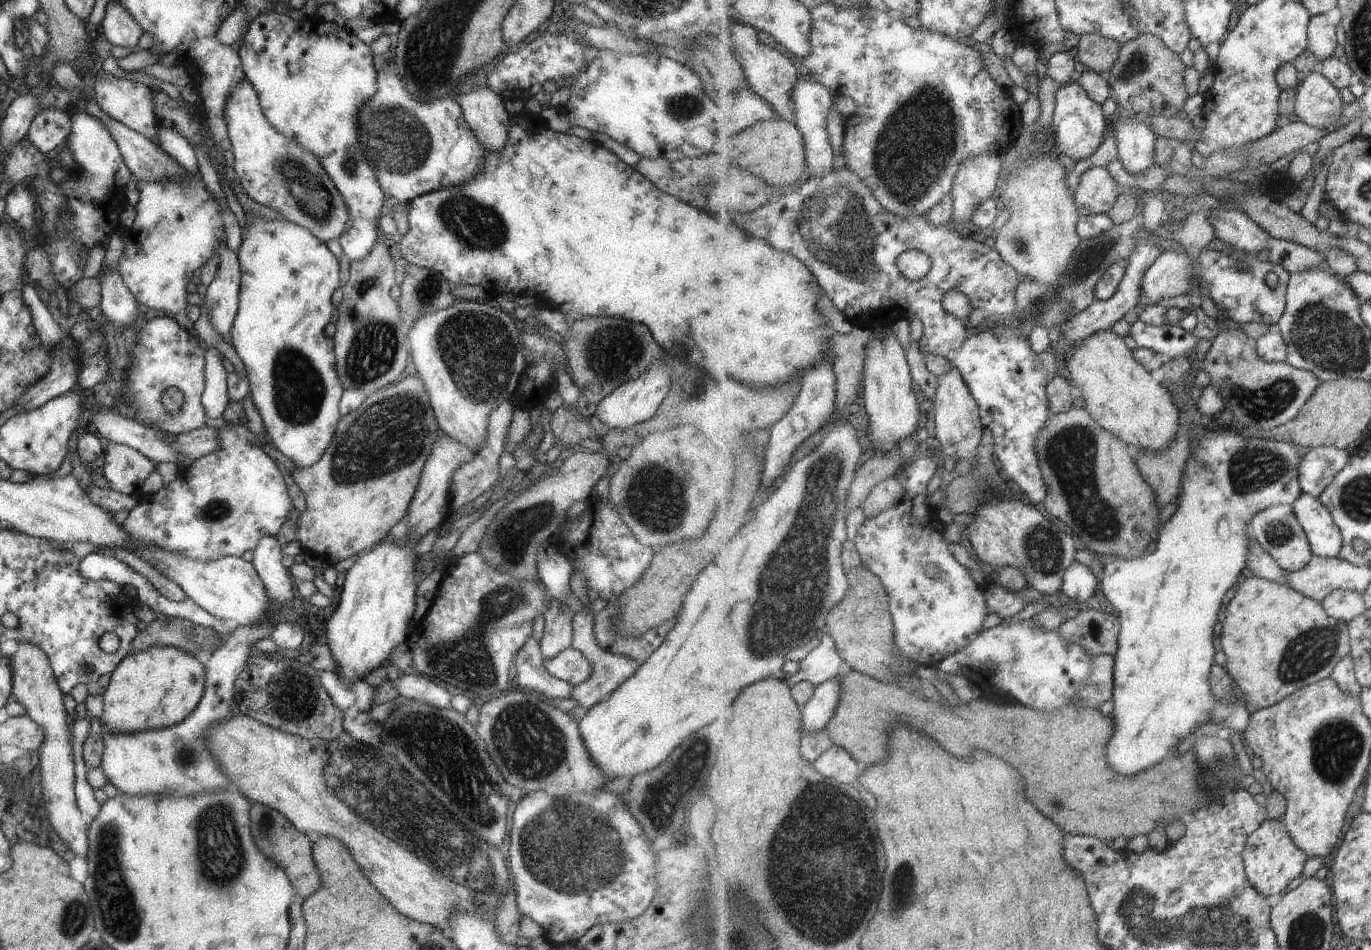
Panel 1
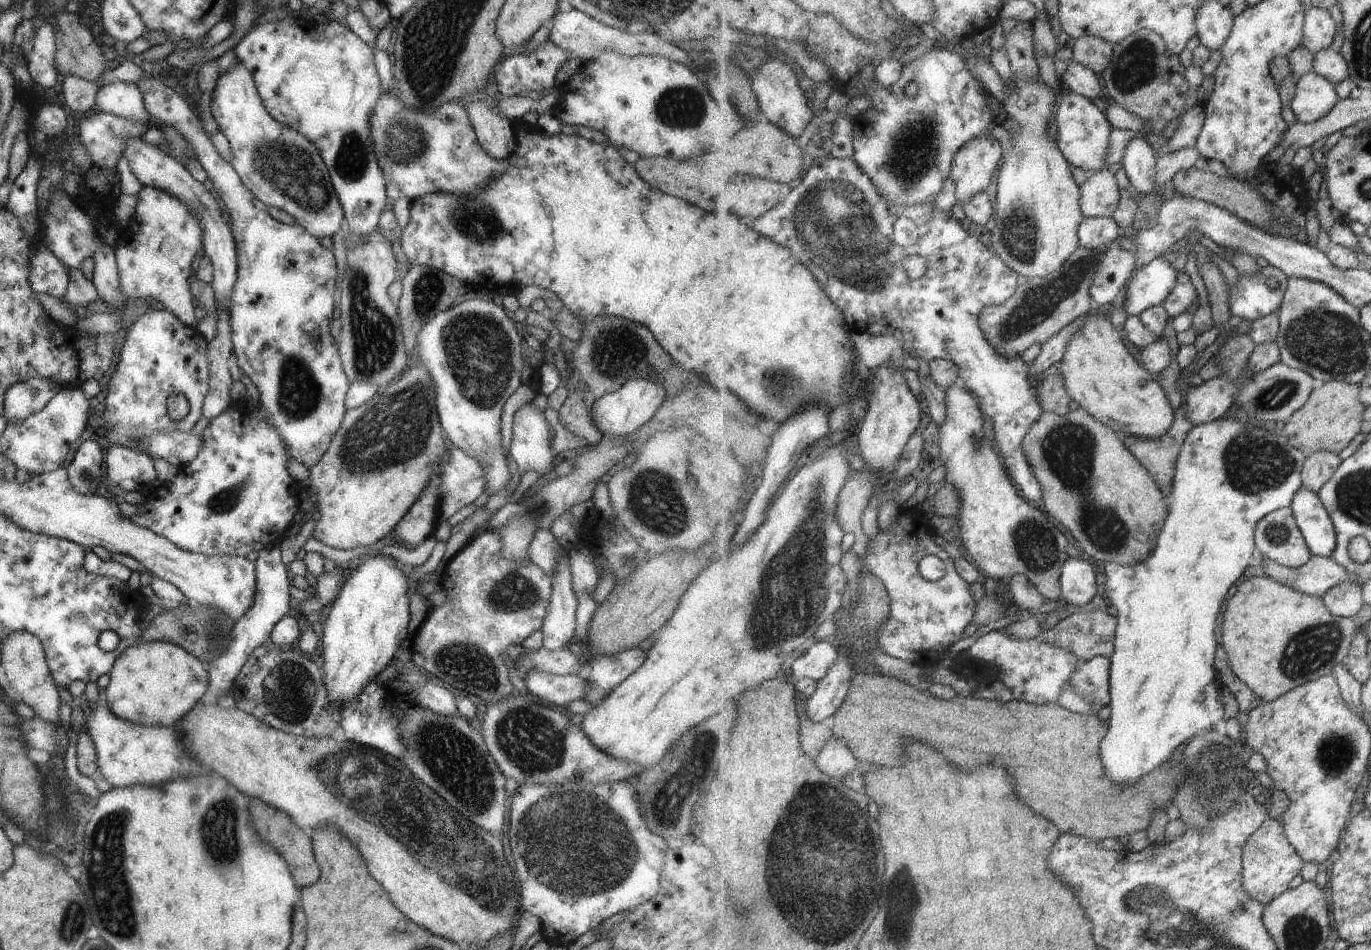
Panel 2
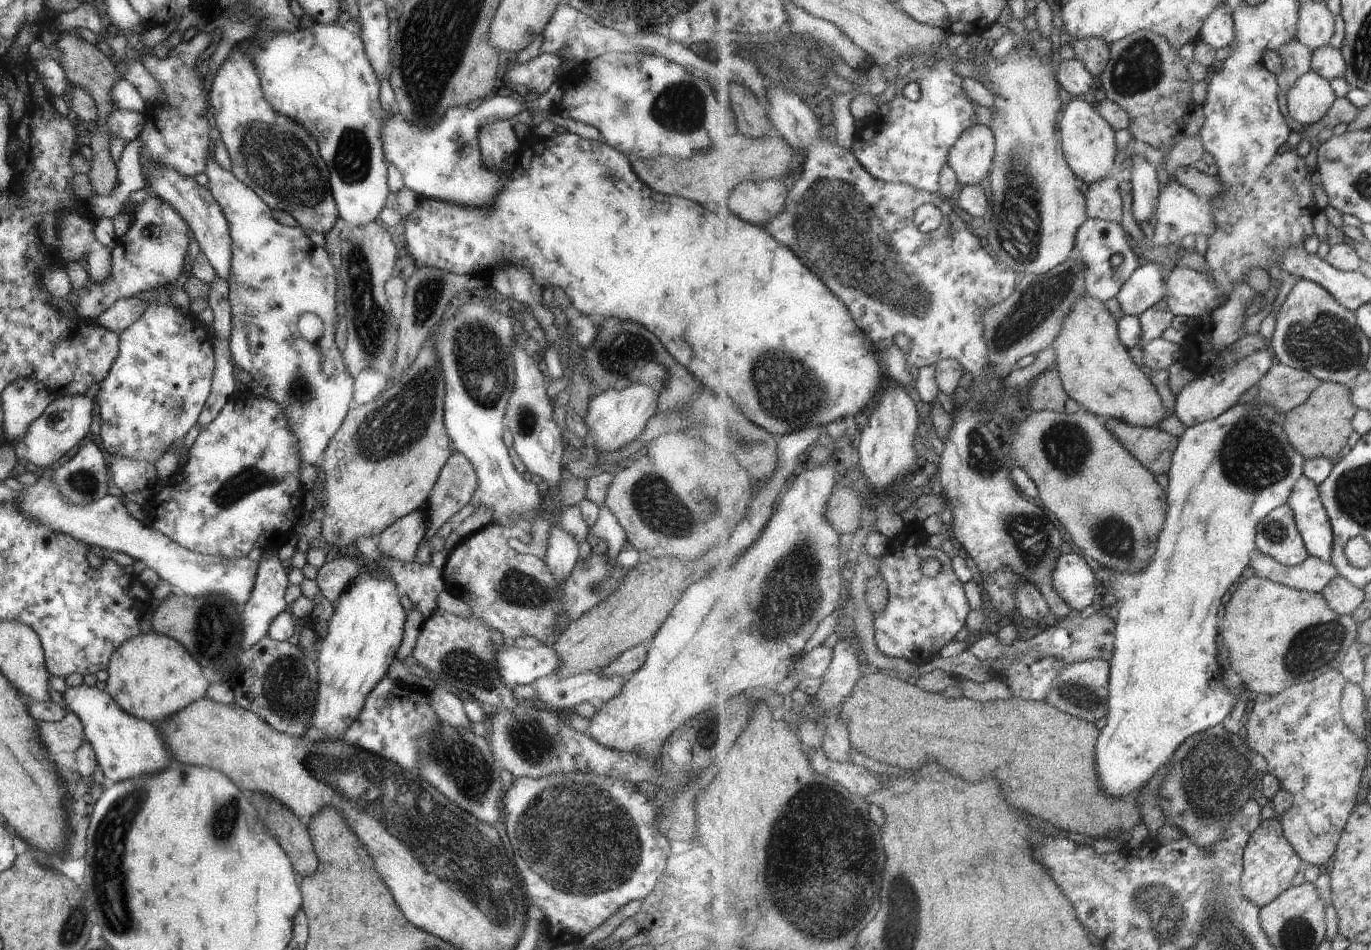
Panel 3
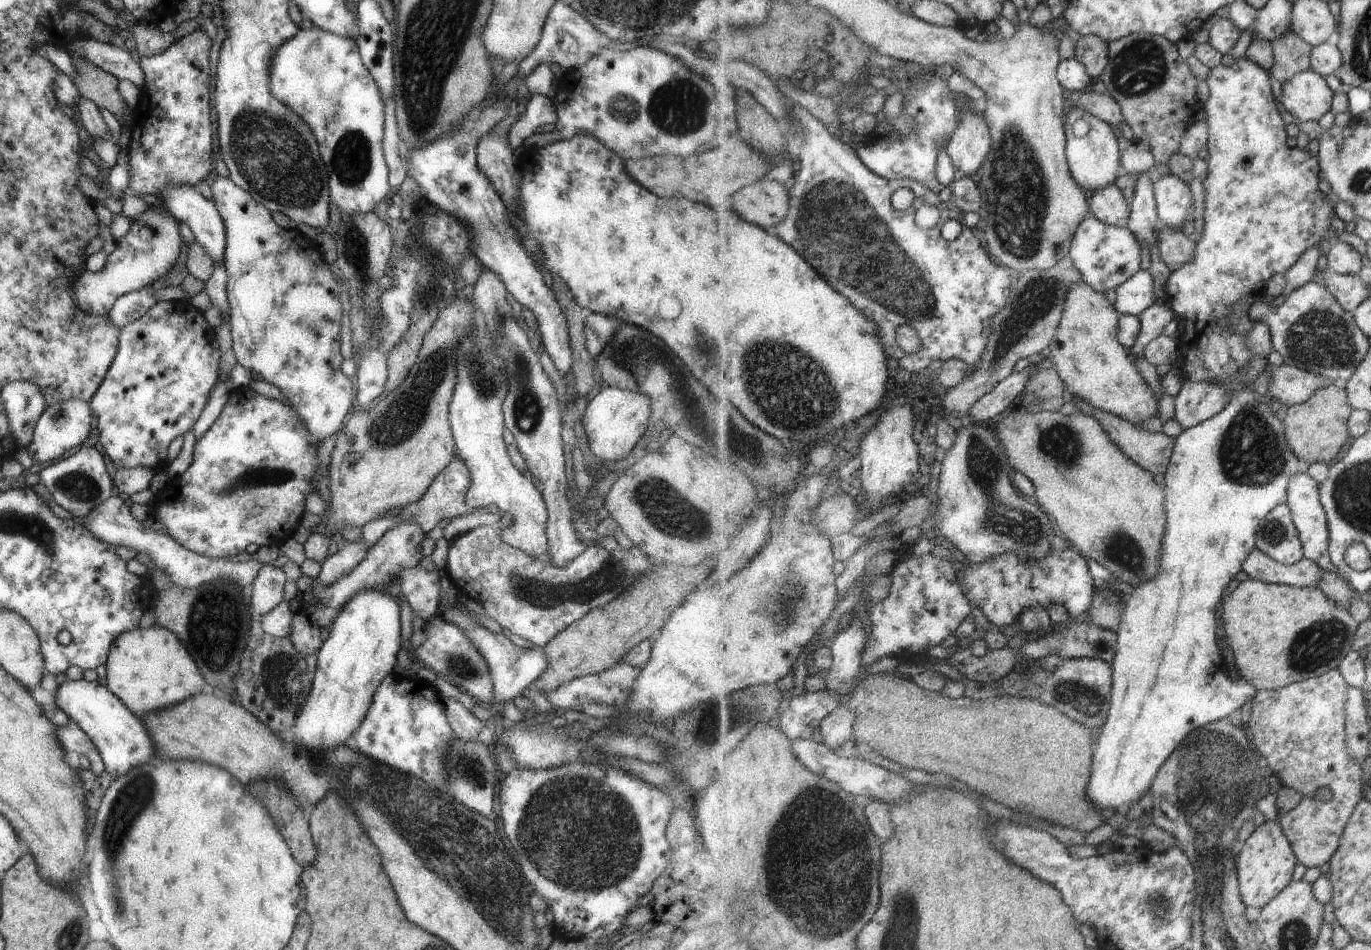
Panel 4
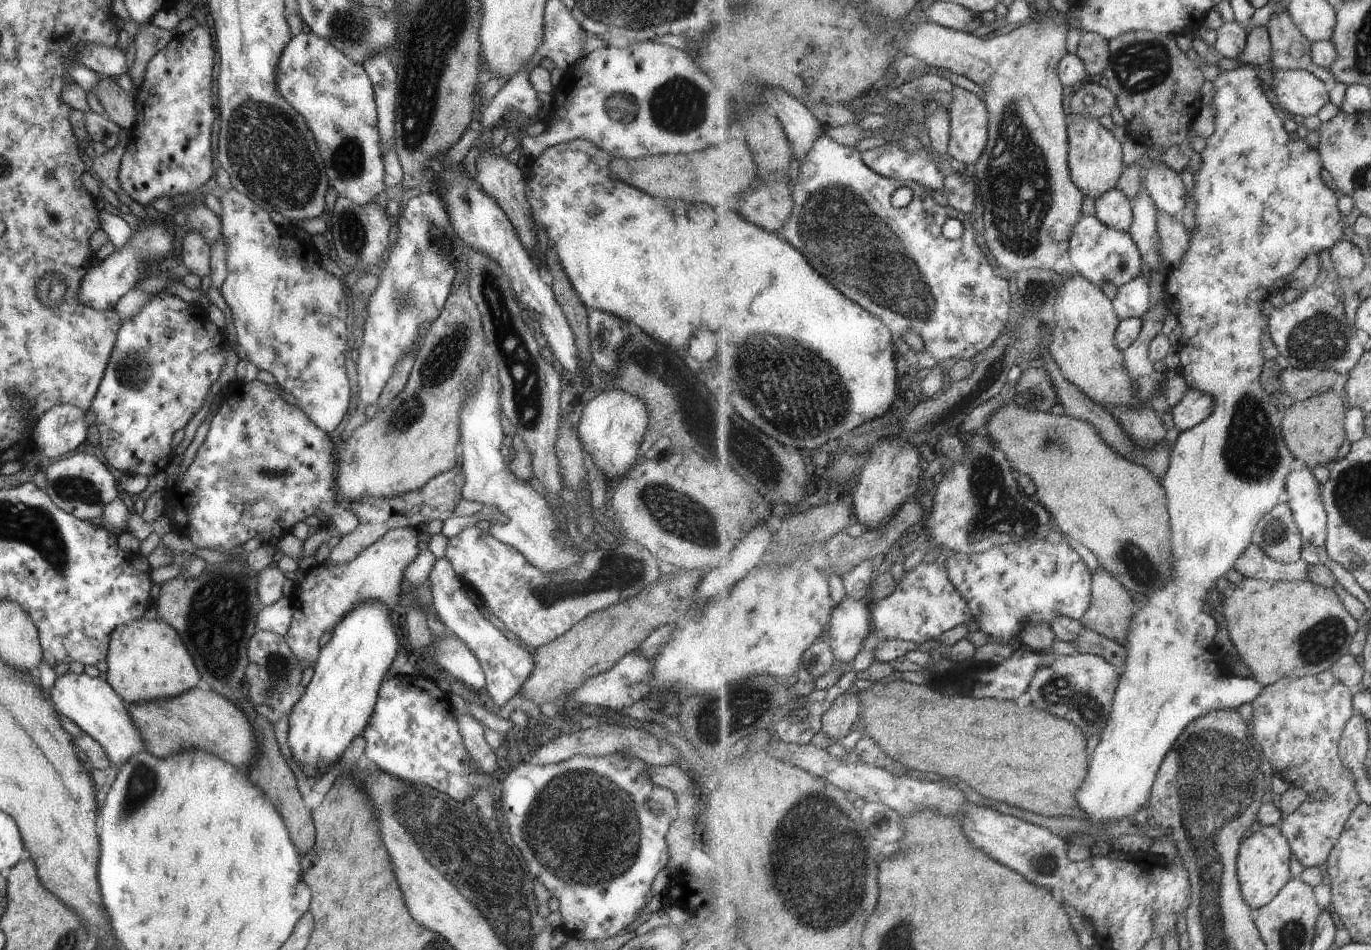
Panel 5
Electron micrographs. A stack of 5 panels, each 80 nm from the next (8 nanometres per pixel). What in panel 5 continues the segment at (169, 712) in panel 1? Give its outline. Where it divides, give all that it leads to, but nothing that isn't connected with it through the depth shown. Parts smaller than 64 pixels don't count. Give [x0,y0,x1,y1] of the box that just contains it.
[104,618,200,704]

